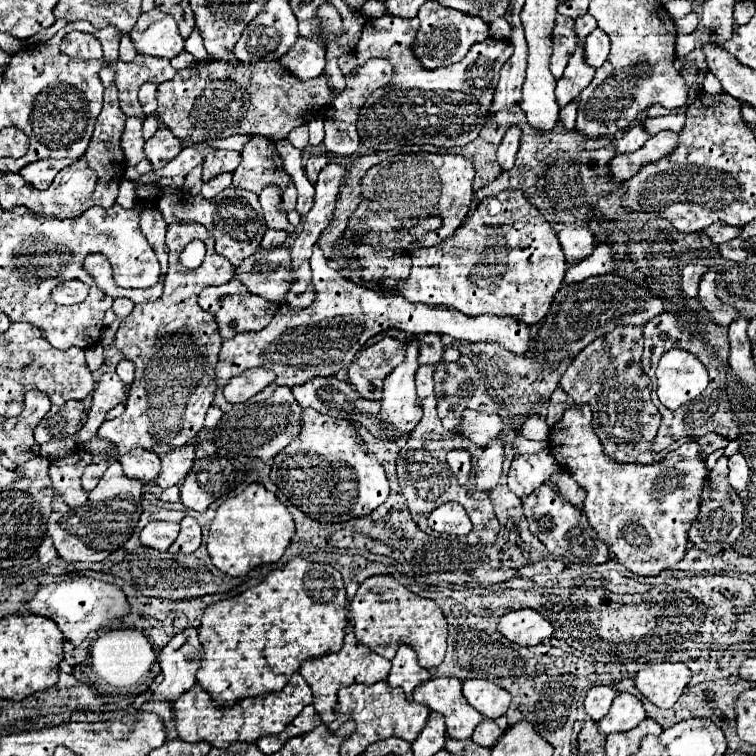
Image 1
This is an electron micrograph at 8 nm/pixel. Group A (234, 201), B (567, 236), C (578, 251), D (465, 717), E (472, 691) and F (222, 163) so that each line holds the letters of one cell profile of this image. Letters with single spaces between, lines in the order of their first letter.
A
B C
D
E
F

